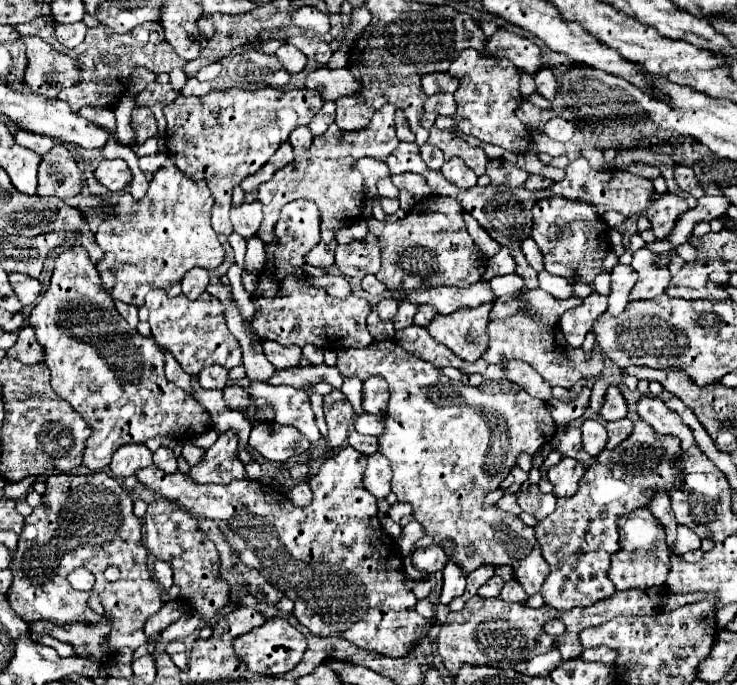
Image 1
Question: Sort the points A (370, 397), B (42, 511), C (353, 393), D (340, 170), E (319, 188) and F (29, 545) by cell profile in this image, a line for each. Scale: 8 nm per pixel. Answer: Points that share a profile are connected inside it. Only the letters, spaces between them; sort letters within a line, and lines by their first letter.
A
B F
C
D E

